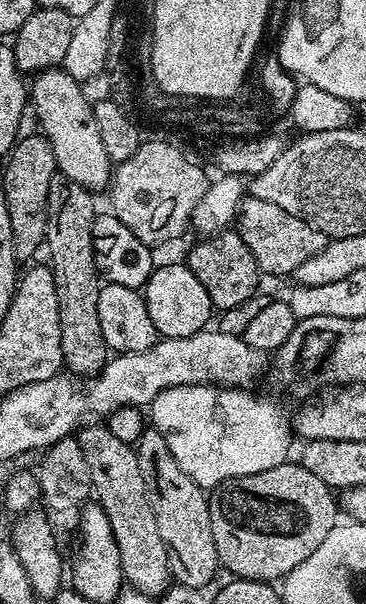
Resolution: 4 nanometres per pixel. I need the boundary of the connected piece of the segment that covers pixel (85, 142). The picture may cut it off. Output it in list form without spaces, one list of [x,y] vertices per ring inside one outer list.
[[[65,70],[39,72],[33,80],[32,102],[37,105],[34,106],[40,115],[40,128],[50,141],[58,172],[72,182],[80,182],[91,194],[98,194],[109,180],[111,183],[112,159],[96,122],[92,100],[82,93],[83,85]]]

